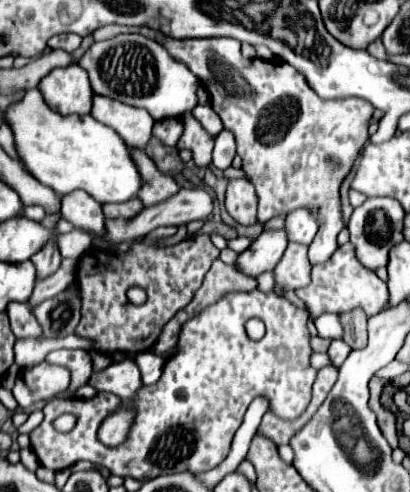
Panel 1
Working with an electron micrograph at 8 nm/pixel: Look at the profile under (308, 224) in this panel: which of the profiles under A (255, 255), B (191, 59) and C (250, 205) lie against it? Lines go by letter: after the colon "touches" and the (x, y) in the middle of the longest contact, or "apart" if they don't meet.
A: touches (286, 235)
B: touches (313, 218)
C: apart

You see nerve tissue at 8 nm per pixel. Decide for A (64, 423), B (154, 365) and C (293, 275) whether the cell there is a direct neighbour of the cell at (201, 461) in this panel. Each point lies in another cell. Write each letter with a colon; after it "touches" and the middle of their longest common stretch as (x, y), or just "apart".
A: touches (69, 429)
B: touches (159, 377)
C: touches (277, 295)

